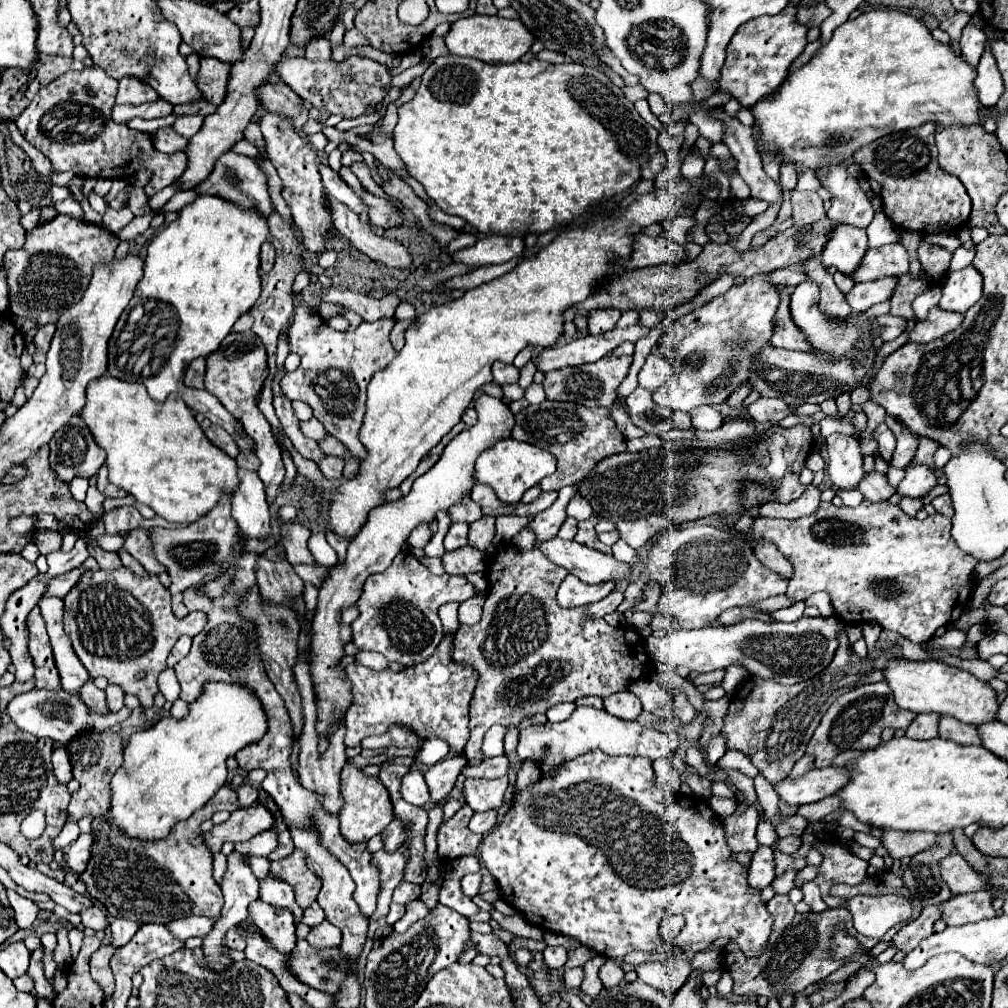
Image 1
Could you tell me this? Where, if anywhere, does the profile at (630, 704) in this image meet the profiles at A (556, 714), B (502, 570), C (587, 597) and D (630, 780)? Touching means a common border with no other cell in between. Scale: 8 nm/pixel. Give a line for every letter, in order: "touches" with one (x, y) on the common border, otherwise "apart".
A: apart
B: touches (615, 692)
C: apart
D: apart

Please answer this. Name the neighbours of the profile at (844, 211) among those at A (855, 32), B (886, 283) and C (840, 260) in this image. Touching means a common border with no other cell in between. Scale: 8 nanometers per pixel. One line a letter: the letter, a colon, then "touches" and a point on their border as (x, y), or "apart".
A: touches (837, 163)
B: apart
C: touches (852, 225)

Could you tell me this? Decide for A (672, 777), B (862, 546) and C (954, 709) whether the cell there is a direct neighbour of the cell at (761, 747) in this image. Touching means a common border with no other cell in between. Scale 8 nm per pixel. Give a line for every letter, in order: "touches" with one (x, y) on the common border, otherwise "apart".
A: apart
B: touches (911, 640)
C: touches (904, 660)

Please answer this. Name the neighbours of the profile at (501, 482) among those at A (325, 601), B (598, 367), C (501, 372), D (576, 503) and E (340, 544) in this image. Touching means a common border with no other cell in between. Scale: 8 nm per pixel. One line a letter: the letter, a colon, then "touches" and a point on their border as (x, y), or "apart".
A: touches (486, 448)
B: apart
C: apart
D: apart
E: apart

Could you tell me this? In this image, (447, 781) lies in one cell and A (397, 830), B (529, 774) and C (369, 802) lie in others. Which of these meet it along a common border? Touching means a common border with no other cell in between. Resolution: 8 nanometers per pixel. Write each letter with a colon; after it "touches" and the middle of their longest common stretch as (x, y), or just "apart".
A: apart
B: apart
C: apart

